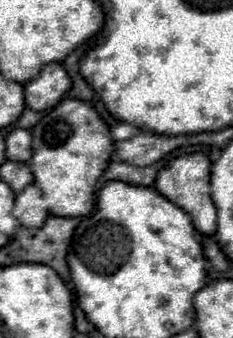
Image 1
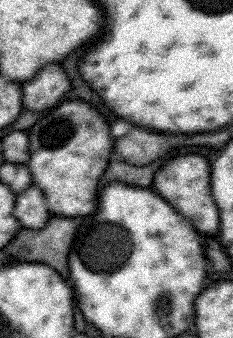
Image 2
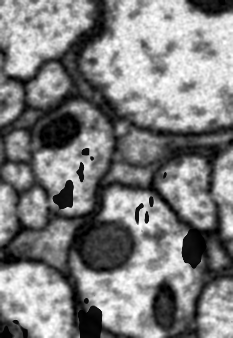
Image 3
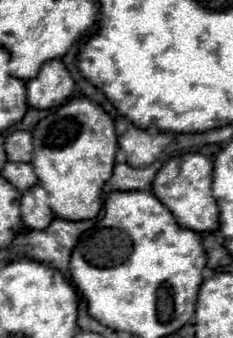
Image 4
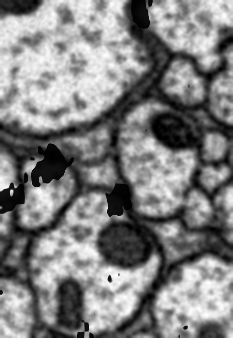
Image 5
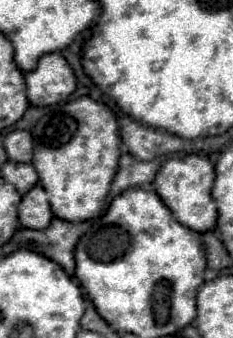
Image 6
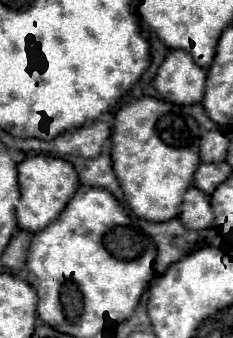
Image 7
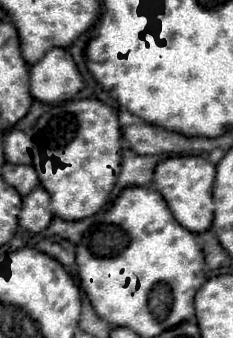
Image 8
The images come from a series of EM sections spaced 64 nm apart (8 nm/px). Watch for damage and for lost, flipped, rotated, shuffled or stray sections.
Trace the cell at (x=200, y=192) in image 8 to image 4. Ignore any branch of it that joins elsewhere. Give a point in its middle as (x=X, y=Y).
(x=185, y=184)

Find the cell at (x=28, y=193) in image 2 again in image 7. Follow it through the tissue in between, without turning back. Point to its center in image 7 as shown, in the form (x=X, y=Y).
(x=196, y=214)

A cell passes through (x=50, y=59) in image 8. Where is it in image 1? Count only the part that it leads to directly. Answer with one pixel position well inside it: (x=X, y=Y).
(x=46, y=92)

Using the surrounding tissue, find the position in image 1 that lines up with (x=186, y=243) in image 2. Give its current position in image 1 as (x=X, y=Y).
(x=184, y=241)

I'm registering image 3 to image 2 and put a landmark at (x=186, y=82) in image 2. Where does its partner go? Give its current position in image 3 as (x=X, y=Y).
(x=187, y=83)

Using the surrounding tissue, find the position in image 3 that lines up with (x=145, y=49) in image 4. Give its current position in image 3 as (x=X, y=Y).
(x=146, y=51)

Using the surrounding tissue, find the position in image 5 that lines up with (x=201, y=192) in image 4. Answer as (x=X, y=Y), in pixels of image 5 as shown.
(x=32, y=191)

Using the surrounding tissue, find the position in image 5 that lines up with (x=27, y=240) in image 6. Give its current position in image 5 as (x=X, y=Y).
(x=205, y=240)

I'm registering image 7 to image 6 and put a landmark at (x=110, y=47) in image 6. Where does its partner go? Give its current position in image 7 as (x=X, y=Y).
(x=122, y=47)

